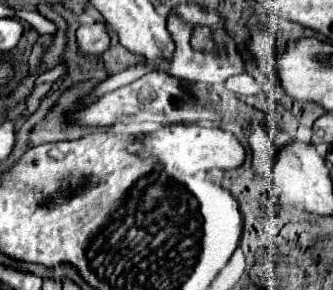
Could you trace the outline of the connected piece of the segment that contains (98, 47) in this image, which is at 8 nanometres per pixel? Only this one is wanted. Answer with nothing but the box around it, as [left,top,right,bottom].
[76,23,110,55]

